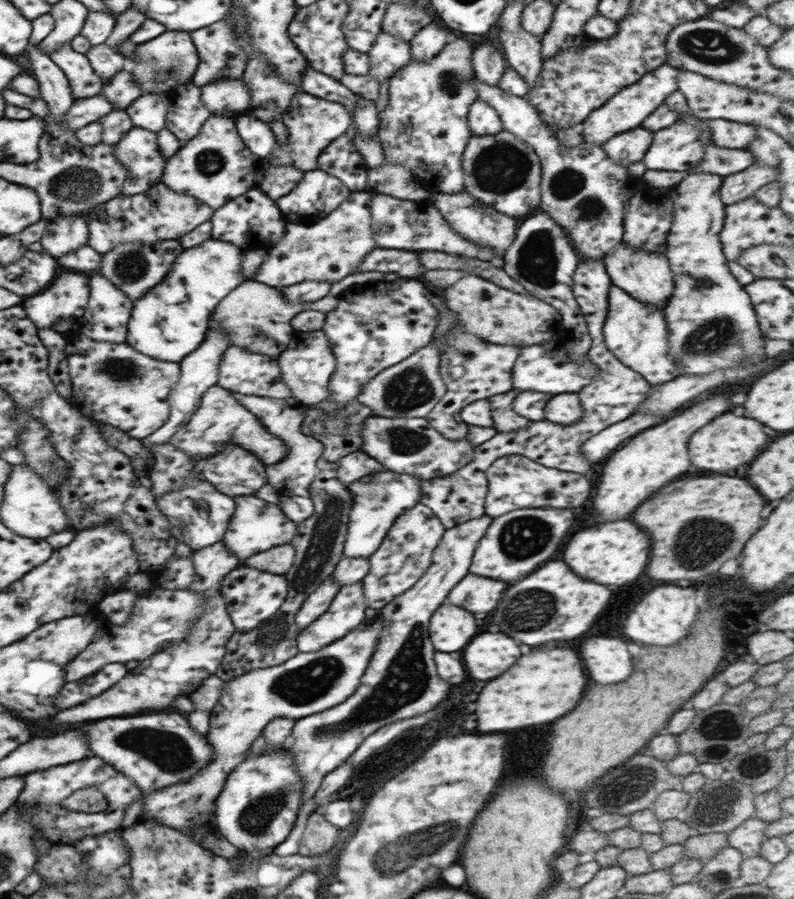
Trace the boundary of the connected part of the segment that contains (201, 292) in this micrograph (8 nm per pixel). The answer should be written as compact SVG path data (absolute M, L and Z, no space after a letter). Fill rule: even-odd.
M210 238L182 252L172 264L168 276L134 302L128 322L128 340L140 354L156 360L179 363L204 342L215 306L229 292L244 282L241 274L242 248Z

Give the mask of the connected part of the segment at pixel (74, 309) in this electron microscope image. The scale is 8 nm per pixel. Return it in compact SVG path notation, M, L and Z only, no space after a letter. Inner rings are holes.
M78 272L62 274L48 288L24 299L21 306L36 329L52 329L59 320L73 320L78 324L88 304L91 275Z

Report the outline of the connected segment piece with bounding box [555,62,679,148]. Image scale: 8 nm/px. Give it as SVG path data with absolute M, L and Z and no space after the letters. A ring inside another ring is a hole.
M666 62L652 72L647 72L638 82L624 87L624 90L617 92L600 108L592 111L581 123L557 131L555 136L558 137L559 144L565 148L574 148L583 141L603 145L617 134L642 126L644 120L663 104L667 96L677 90L678 73L678 68Z

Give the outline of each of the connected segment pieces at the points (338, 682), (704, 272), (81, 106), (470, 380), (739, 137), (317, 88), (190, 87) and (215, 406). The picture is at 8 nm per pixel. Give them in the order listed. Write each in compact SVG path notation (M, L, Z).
M381 616L365 617L348 633L348 636L340 638L338 644L332 642L316 652L298 651L296 656L292 656L283 664L258 668L224 682L218 707L212 709L210 715L207 734L213 748L213 760L193 778L160 788L160 791L154 791L143 797L145 800L143 811L147 820L156 821L182 832L183 826L188 826L192 830L204 824L205 817L208 817L208 825L216 828L215 801L224 790L228 775L247 757L246 750L252 748L255 740L263 734L266 724L276 718L288 718L296 722L305 716L342 704L352 696L354 690L360 686L360 678L364 676L368 662L372 660L372 653L379 642L380 631L383 631Z
M696 167L686 171L684 180L680 181L678 185L674 187L676 195L673 198L674 202L674 215L670 230L667 232L666 245L668 249L665 252L667 256L669 267L672 269L673 281L675 284L671 297L667 302L664 309L664 320L667 324L668 346L669 356L677 362L677 366L681 369L681 374L692 375L707 375L718 368L734 368L736 364L742 364L744 360L750 360L750 358L756 358L756 356L762 356L764 354L764 338L762 338L762 332L760 332L759 322L757 321L756 312L754 311L753 304L751 303L749 294L744 292L744 288L736 282L735 276L730 272L727 265L727 258L723 253L722 243L720 243L720 231L723 229L725 219L726 206L720 199L720 186L722 185L722 177L714 175L709 172L700 172Z
M99 93L98 96L87 99L76 99L61 122L68 130L77 131L114 110L119 108L115 108L102 93Z
M426 286L427 296L440 315L433 340L437 342L440 351L439 373L446 385L446 394L436 403L436 406L425 416L432 428L443 430L448 440L466 438L466 423L460 420L460 411L475 400L502 394L512 390L512 371L519 350L516 345L499 345L486 343L476 335L462 331L445 337L445 332L457 326L457 318L446 310L445 292L436 287Z
M709 119L707 129L711 132L712 142L720 148L746 149L757 139L754 125L726 119Z
M312 67L307 68L302 77L301 90L322 100L331 100L343 104L353 115L359 103L359 95L348 90L339 80L318 72Z
M192 82L179 84L176 88L166 92L168 112L165 128L174 133L182 142L192 140L211 112L200 100L201 87Z
M217 384L204 392L196 412L183 427L179 428L178 432L171 436L168 443L186 452L186 455L197 462L198 467L201 462L214 457L216 452L220 452L223 444L239 444L240 448L254 452L265 466L282 462L288 454L288 447L283 440L268 432L252 412L233 397L232 391Z

